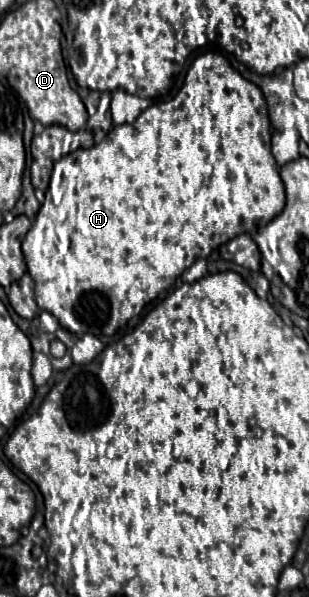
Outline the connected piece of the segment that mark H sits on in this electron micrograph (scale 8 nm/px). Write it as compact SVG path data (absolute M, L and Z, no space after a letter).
M217 52L201 54L189 68L183 88L169 102L153 104L133 124L115 126L103 142L75 150L55 162L45 199L37 218L23 238L21 250L24 260L35 280L35 300L41 310L51 312L59 324L73 334L95 334L95 336L113 336L121 326L125 326L133 316L159 296L159 292L169 290L177 276L181 276L197 258L207 258L215 248L227 244L237 234L250 233L253 227L267 224L277 216L285 206L285 188L279 178L279 166L271 154L271 122L267 116L267 102L263 92L245 80L231 64Z

